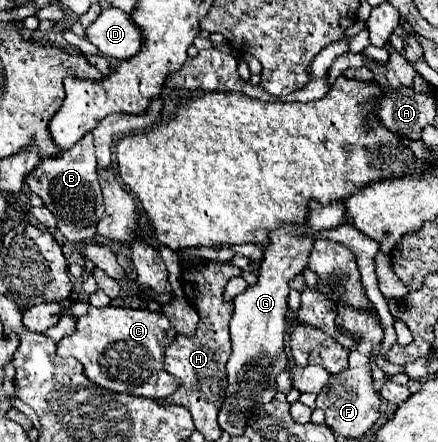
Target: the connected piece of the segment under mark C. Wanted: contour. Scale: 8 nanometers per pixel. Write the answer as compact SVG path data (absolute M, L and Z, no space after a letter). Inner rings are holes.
M105 306L91 308L77 320L77 330L57 342L59 356L73 356L85 366L89 380L111 392L139 394L145 398L167 398L179 388L179 378L171 376L165 366L165 346L175 340L177 332L171 328L163 310L151 312L147 308Z

